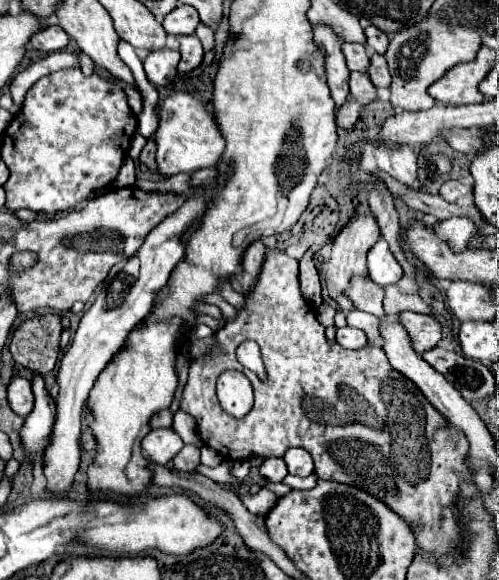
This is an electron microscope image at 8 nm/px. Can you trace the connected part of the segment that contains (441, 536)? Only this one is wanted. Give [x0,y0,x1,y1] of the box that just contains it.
[181,254,477,556]

